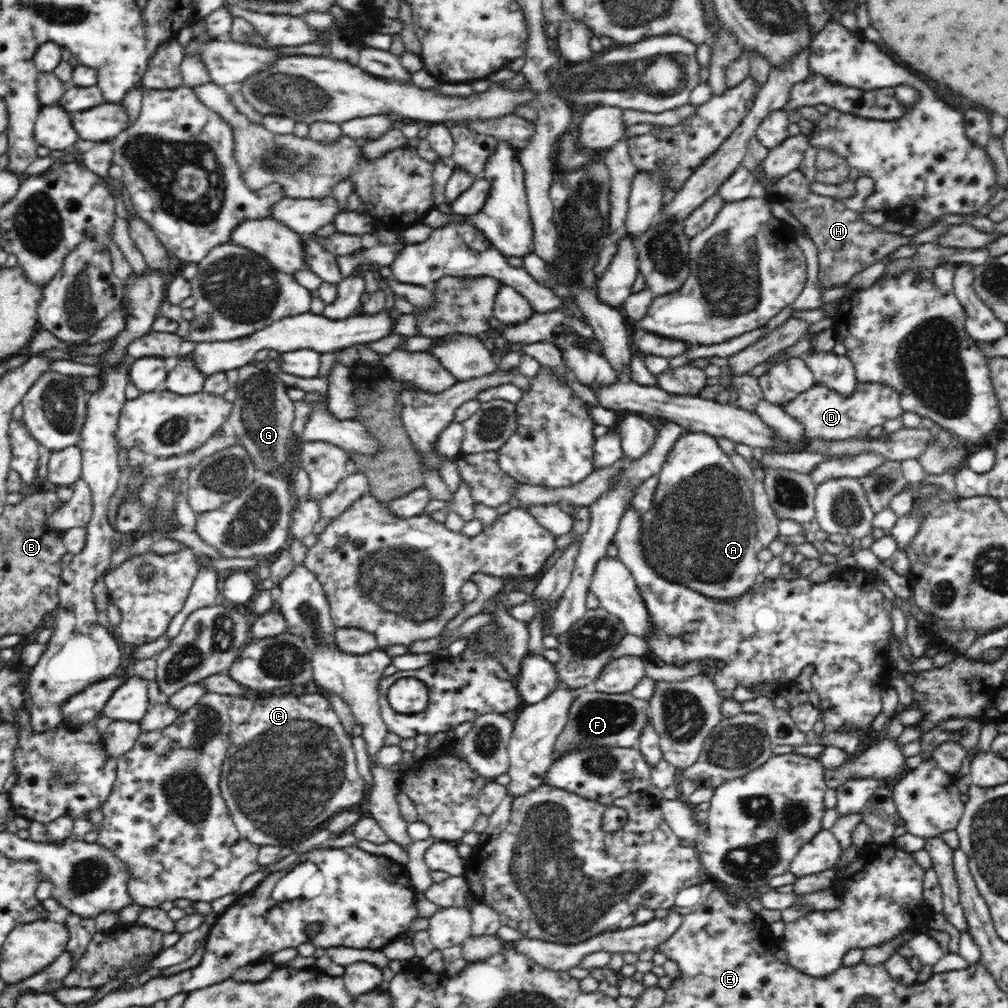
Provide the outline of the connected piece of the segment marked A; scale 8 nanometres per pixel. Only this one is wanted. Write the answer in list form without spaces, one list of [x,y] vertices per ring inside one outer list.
[[[696,432],[687,433],[678,438],[674,442],[674,446],[667,455],[666,460],[658,475],[659,482],[652,498],[651,508],[648,511],[640,512],[639,520],[642,521],[642,528],[640,528],[639,540],[642,543],[642,550],[645,553],[646,561],[650,563],[652,569],[657,572],[669,582],[675,585],[683,585],[694,590],[694,593],[700,593],[704,597],[716,599],[718,601],[734,601],[740,599],[743,595],[754,590],[761,581],[760,576],[765,570],[765,563],[758,560],[758,552],[762,550],[762,546],[757,539],[757,526],[755,525],[755,508],[752,502],[753,492],[751,484],[749,484],[744,477],[738,473],[736,467],[730,459],[730,455],[724,452],[720,447],[715,437],[709,434]]]

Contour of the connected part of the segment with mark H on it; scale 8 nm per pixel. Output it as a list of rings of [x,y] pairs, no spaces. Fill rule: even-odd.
[[[762,166],[758,167],[754,174],[758,183],[764,185],[764,198],[769,202],[777,201],[785,204],[805,227],[806,234],[814,241],[819,258],[818,280],[826,288],[849,282],[854,274],[896,252],[898,248],[913,244],[910,237],[890,234],[884,232],[882,228],[867,224],[860,214],[845,207],[840,199],[816,194],[810,188],[810,181],[798,169],[776,182],[765,180]]]

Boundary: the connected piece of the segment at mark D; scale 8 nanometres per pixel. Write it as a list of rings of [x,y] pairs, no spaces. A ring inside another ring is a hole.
[[[858,382],[852,396],[843,396],[831,388],[815,383],[792,399],[794,402],[788,408],[792,418],[798,418],[798,422],[808,426],[806,428],[808,438],[818,438],[824,444],[864,438],[872,428],[883,426],[884,422],[894,420],[903,413],[897,390],[882,382]]]

